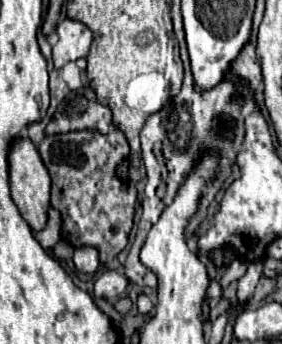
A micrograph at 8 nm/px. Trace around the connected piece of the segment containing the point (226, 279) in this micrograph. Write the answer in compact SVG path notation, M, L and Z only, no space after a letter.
M235 258L235 260L231 262L231 266L223 272L223 276L221 276L221 280L219 280L219 282L221 282L221 286L223 286L223 288L227 288L231 282L237 282L237 280L245 274L245 270L247 270L247 264Z

